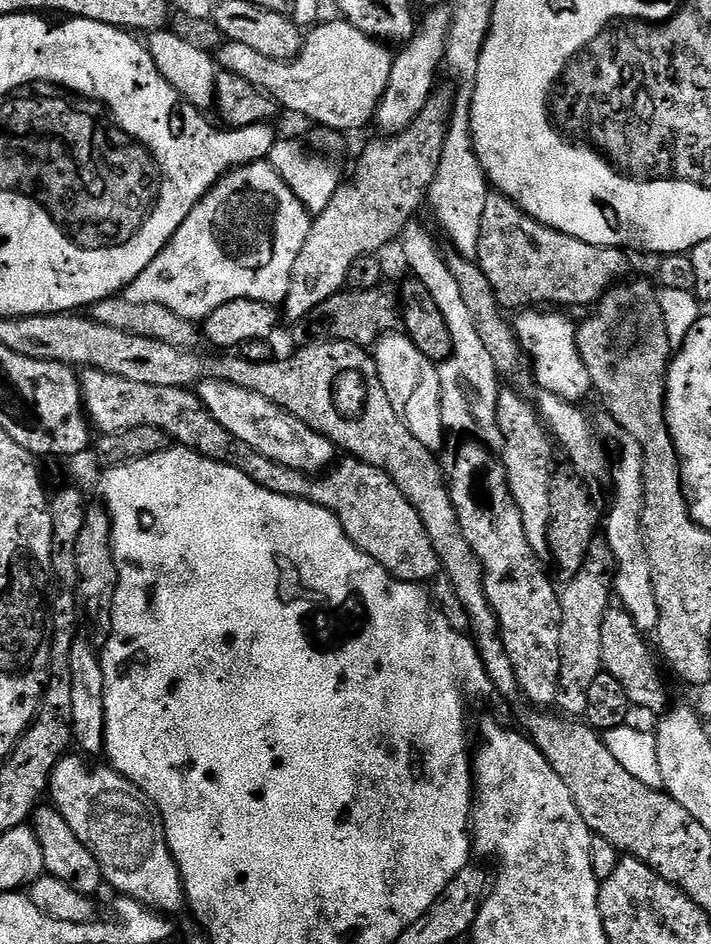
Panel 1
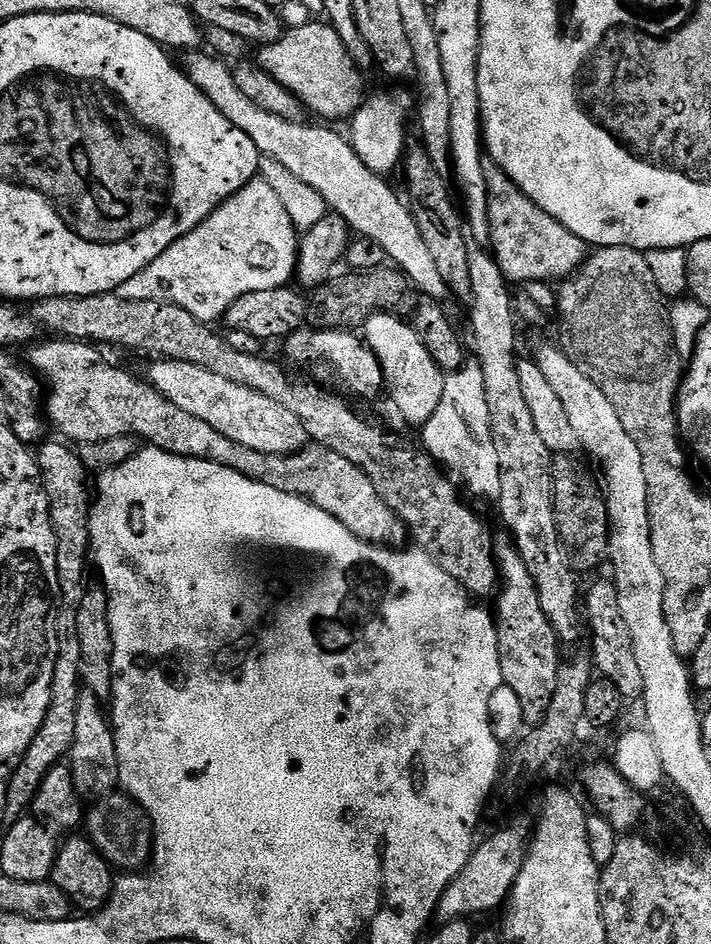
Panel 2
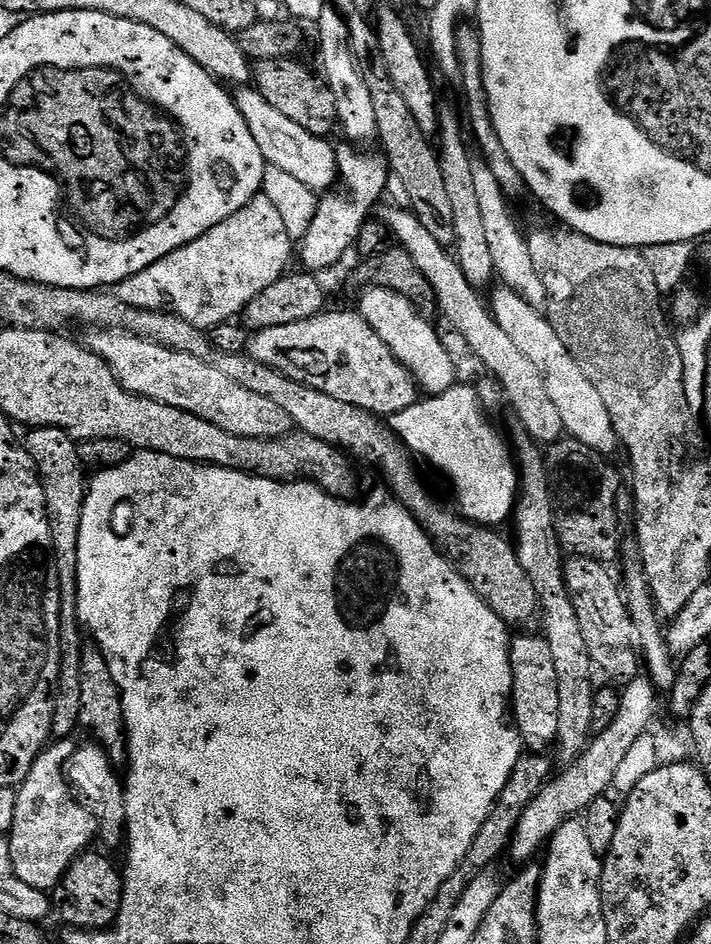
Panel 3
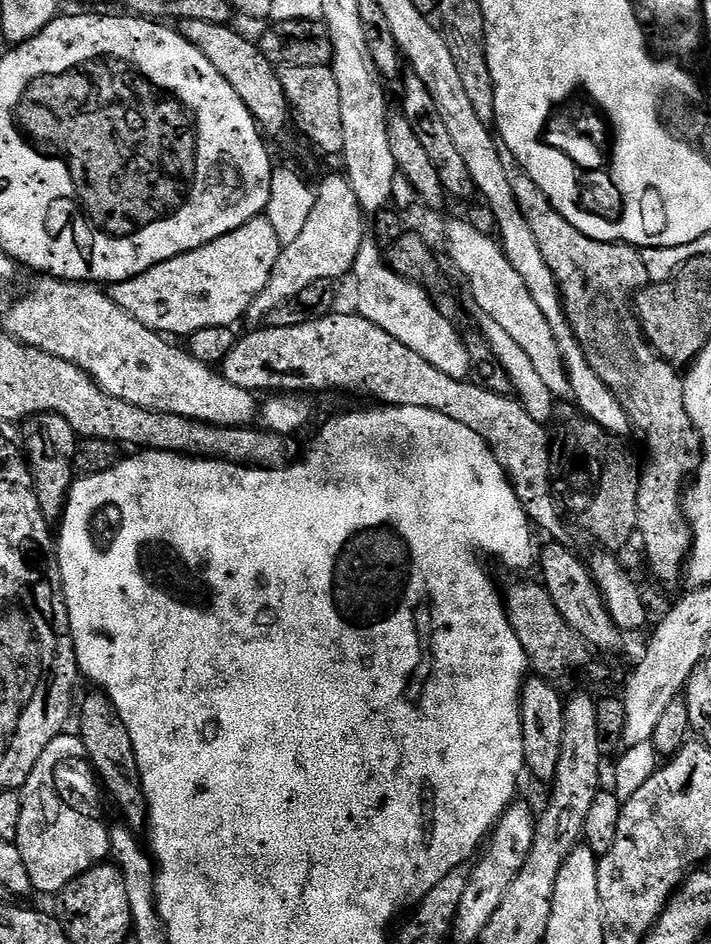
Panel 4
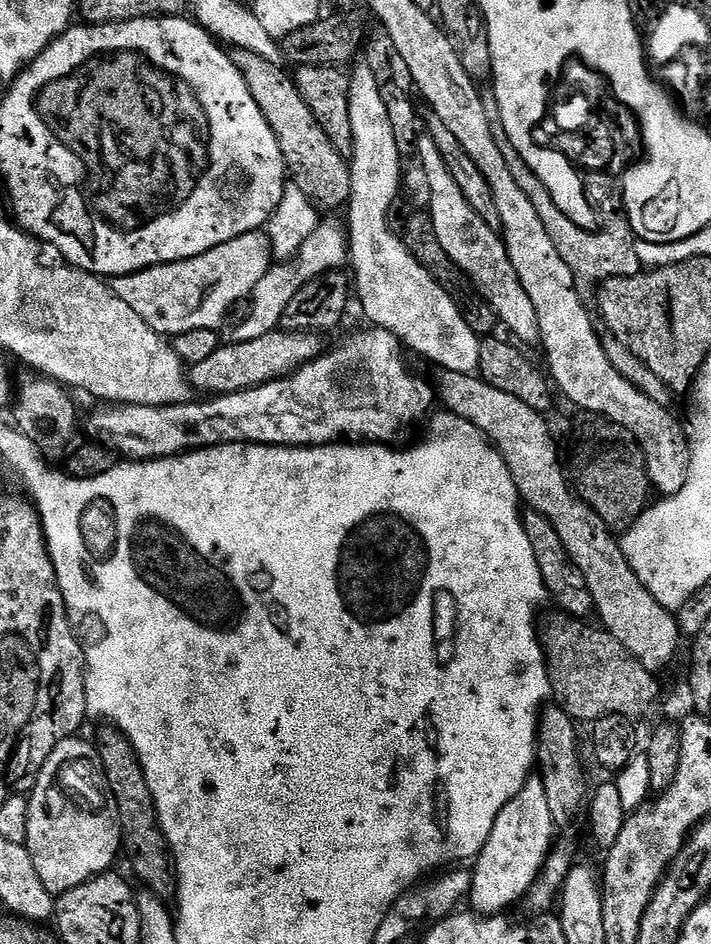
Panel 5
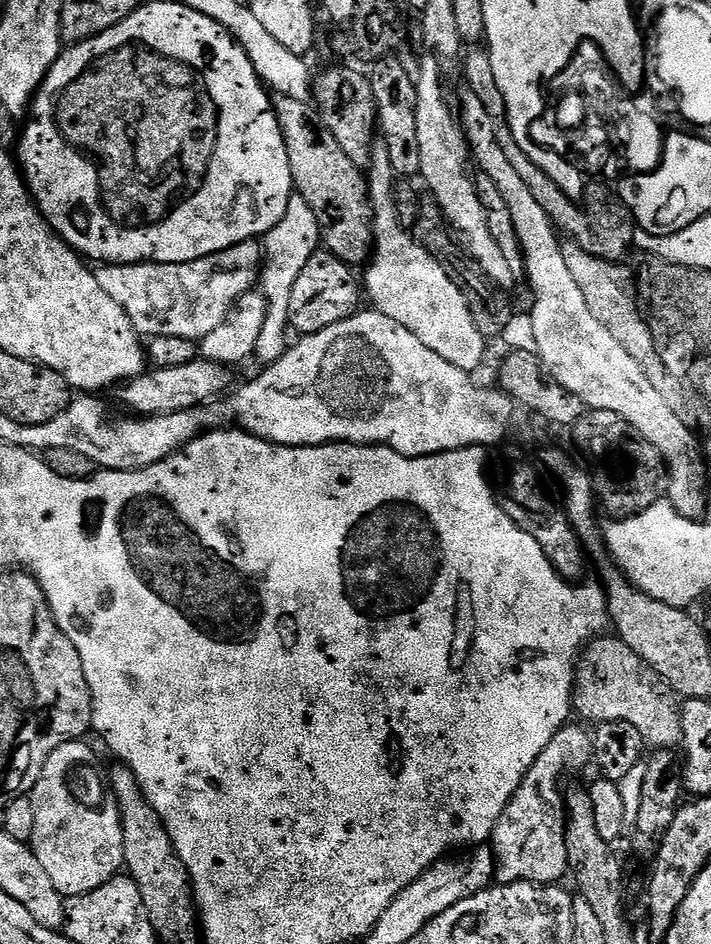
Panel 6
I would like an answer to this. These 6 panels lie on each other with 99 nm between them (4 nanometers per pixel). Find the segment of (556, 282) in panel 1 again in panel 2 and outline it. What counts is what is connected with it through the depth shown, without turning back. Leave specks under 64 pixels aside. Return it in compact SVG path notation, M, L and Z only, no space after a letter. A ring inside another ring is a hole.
M491 158L482 162L482 170L486 170L490 252L504 277L516 285L540 284L543 280L563 282L577 275L590 255L589 245L566 230L562 222L550 218Z

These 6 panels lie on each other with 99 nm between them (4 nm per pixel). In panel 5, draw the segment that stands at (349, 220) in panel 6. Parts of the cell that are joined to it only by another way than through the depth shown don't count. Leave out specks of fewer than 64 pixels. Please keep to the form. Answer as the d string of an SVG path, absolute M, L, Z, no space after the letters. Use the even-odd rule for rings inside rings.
M235 49L231 53L231 57L234 66L238 68L246 82L246 86L250 88L250 94L254 96L254 102L258 102L258 110L262 110L262 114L266 116L266 122L270 122L270 130L274 130L274 134L278 138L278 146L282 150L284 167L291 183L296 184L298 190L302 190L302 194L306 194L306 198L310 198L317 209L343 209L350 198L349 161L342 154L338 154L338 150L334 150L334 142L328 137L326 130L322 130L322 126L314 118L314 114L306 106L306 102L302 102L302 96L298 94L295 79L291 75L283 76L278 70L280 68L275 63L259 57L258 54L251 53L250 50Z

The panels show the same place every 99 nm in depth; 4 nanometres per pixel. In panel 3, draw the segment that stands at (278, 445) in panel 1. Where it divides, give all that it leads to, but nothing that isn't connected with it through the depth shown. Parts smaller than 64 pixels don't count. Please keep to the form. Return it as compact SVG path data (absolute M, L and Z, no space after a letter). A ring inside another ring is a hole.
M96 330L89 336L92 337L86 340L88 351L100 356L112 367L118 382L128 392L186 410L198 418L206 418L206 422L214 422L214 426L242 438L281 440L293 431L293 420L277 403L246 390L198 358L112 330Z

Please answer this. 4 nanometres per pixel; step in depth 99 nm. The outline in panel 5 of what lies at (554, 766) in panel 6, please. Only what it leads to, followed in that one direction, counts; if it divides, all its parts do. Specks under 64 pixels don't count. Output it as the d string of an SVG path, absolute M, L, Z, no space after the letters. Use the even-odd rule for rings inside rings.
M538 774L529 776L524 788L502 806L486 846L482 846L479 856L471 869L472 888L470 893L471 911L482 916L499 916L507 913L511 904L525 899L528 891L540 876L544 868L544 859L552 853L552 846L557 839L558 829L546 803L546 790Z

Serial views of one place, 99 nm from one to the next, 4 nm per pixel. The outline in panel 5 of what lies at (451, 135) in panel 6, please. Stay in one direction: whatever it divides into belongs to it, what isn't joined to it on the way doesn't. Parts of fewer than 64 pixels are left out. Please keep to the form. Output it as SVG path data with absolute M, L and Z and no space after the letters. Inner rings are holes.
M421 135L418 141L418 157L420 168L424 171L424 180L428 183L428 205L426 211L432 218L434 234L438 234L438 243L446 254L450 254L450 262L464 273L473 288L483 296L486 303L494 310L497 321L504 324L517 336L517 341L525 340L535 345L540 338L538 318L534 314L534 302L522 290L522 282L518 282L518 274L514 274L514 266L510 266L508 251L497 229L486 226L478 213L472 209L470 202L462 195L462 190L454 186L454 178L450 170L446 170L446 162L442 162L442 154L438 154L438 146L427 136Z

